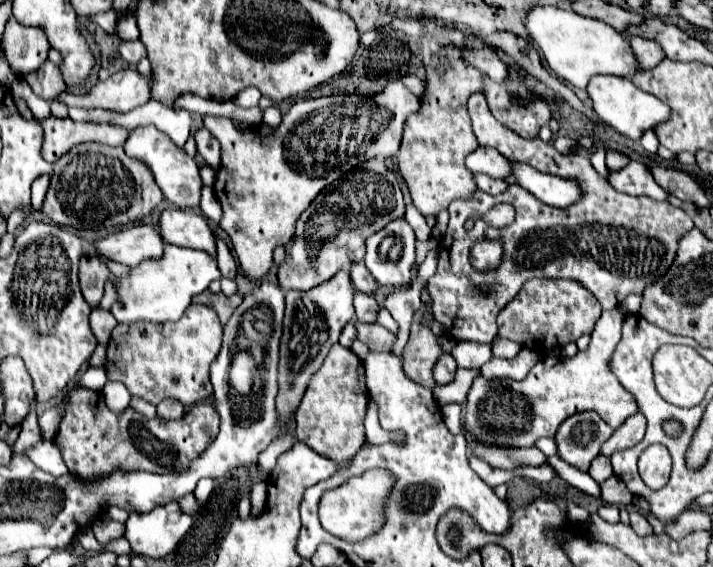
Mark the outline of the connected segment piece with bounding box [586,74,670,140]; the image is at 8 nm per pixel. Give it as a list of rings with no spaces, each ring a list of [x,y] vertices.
[[[610,74],[592,76],[586,90],[588,90],[588,96],[592,100],[594,112],[608,126],[612,126],[614,130],[618,130],[620,134],[624,134],[624,136],[628,136],[632,140],[638,140],[646,128],[654,128],[656,124],[664,122],[668,118],[668,114],[670,114],[670,108],[664,102],[660,102],[652,94],[642,92],[628,78],[616,78],[616,76],[610,76]]]

